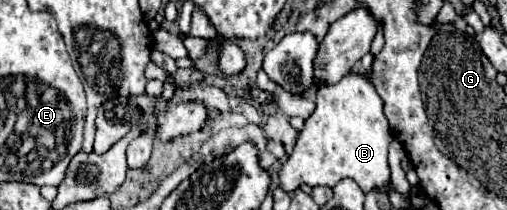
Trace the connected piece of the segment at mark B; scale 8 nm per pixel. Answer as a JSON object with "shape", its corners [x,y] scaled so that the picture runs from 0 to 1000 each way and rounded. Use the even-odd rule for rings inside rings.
{"shape":[[[688,338],[669,395],[629,395],[625,519],[602,576],[578,729],[550,805],[550,900],[574,919],[594,881],[657,890],[680,843],[704,862],[720,919],[740,881],[759,890],[767,862],[763,710],[771,662],[775,643],[755,548],[755,481],[716,348]]]}

